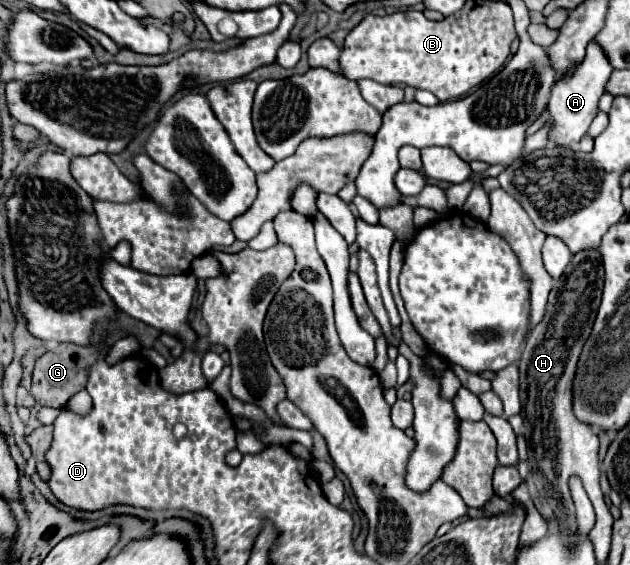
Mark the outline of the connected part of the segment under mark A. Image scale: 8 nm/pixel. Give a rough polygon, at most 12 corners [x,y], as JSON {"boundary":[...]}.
{"boundary":[[593,40],[553,84],[553,144],[581,140],[613,66]]}

